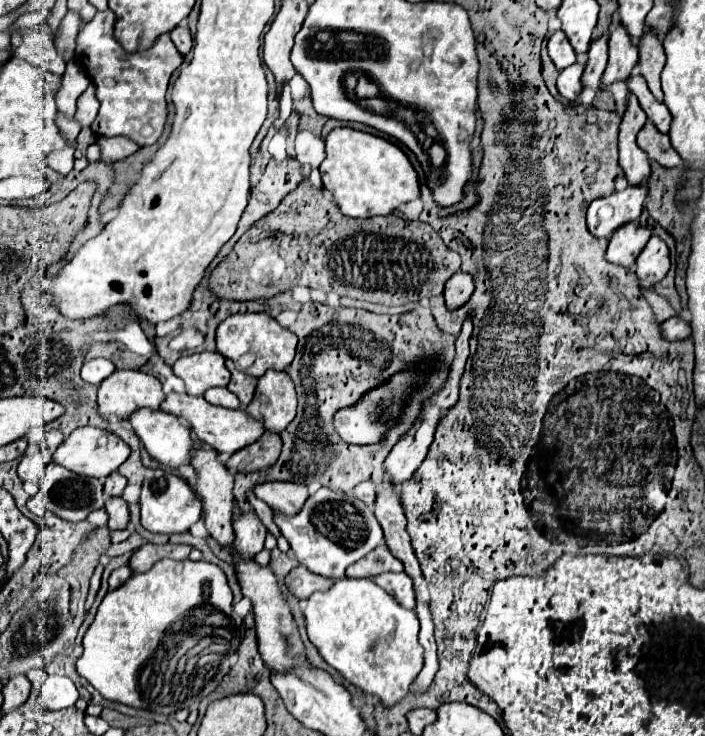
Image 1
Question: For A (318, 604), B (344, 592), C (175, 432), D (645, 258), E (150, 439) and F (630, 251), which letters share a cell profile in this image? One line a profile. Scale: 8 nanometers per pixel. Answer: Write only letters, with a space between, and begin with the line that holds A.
A B
C E
D
F

